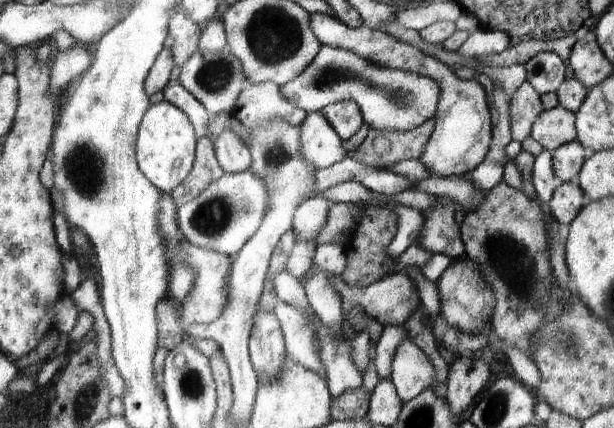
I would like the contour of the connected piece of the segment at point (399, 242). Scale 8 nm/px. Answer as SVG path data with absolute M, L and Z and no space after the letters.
M397 205L394 208L398 216L398 233L388 246L387 253L391 260L399 260L399 256L419 240L419 234L423 230L424 213L417 209Z

